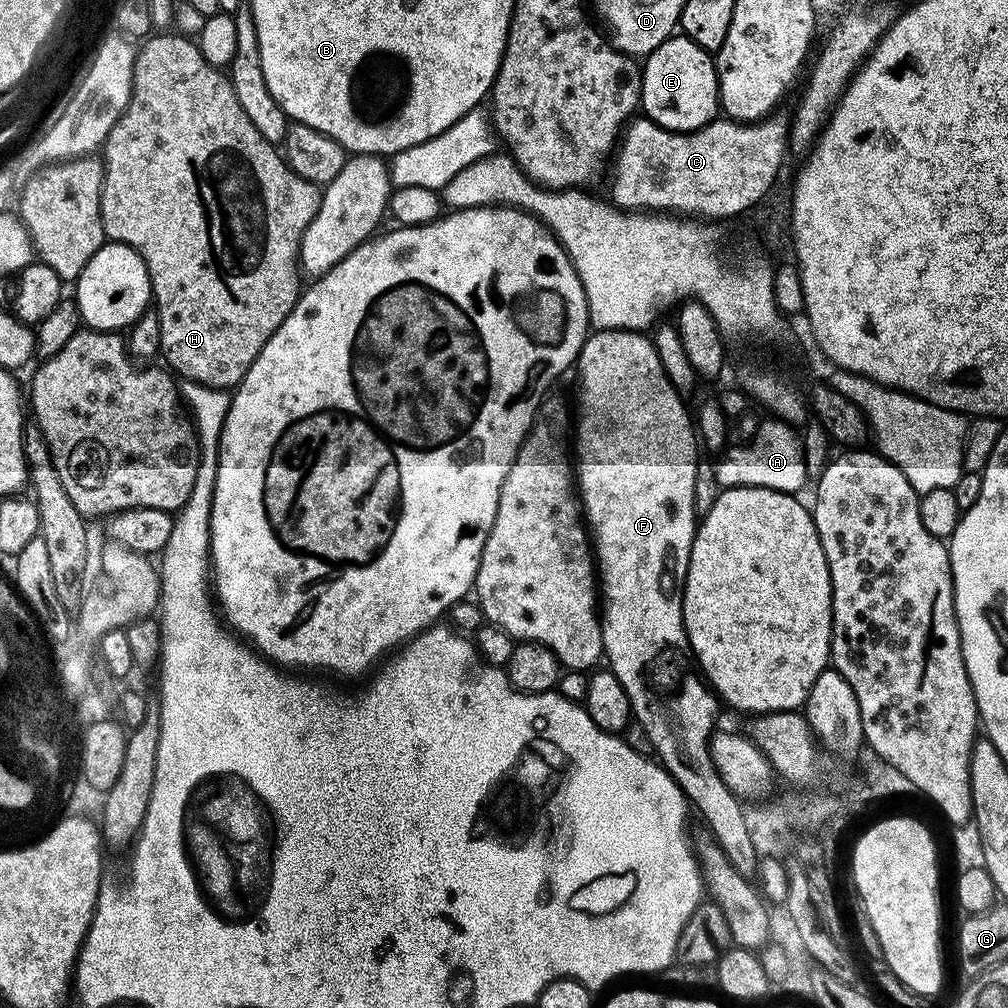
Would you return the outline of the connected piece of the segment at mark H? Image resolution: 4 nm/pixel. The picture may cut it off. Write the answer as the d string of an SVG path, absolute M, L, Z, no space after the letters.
M183 34L156 35L149 35L139 45L133 66L132 97L125 112L118 118L102 145L102 153L104 152L104 156L102 155L104 181L100 195L102 226L109 241L130 246L144 259L152 283L152 300L161 322L159 355L164 358L163 363L177 377L184 380L193 380L211 388L232 390L243 382L245 374L266 346L266 342L278 330L278 326L282 326L282 322L294 310L300 298L302 291L300 239L318 214L322 188L321 185L312 184L306 178L294 174L288 161L278 151L277 145L266 142L266 138L258 134L254 122L246 118L246 110L242 110L238 97L234 95L234 86L227 75L210 62L206 62L206 58L202 58L199 43L195 39Z

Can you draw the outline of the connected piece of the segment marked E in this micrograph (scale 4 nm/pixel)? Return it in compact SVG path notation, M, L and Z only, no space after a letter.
M673 34L669 40L662 42L647 56L642 64L640 78L640 108L643 115L653 120L659 128L671 132L693 132L717 119L720 108L720 79L716 77L716 61L713 53L698 46L690 37Z

